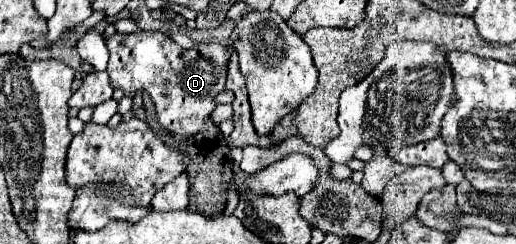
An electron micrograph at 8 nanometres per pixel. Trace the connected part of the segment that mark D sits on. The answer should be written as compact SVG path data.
M137 31L129 35L115 33L111 37L105 37L107 49L111 53L107 73L111 77L111 87L121 89L125 95L135 97L137 93L147 91L151 101L155 103L155 113L165 131L171 133L175 141L191 139L199 135L205 129L205 119L215 109L215 95L225 89L225 77L227 77L227 49L221 43L201 43L193 49L179 47L169 35L161 31Z

